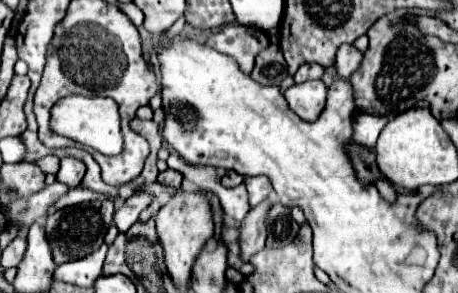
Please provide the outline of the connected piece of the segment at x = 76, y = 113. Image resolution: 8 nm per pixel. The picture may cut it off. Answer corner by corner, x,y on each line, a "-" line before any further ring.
70,95
62,99
58,105
52,107
50,129
62,137
74,139
76,143
88,145
102,155
116,155
122,151
122,133
120,133
120,115
118,105
101,95
84,97
84,95

